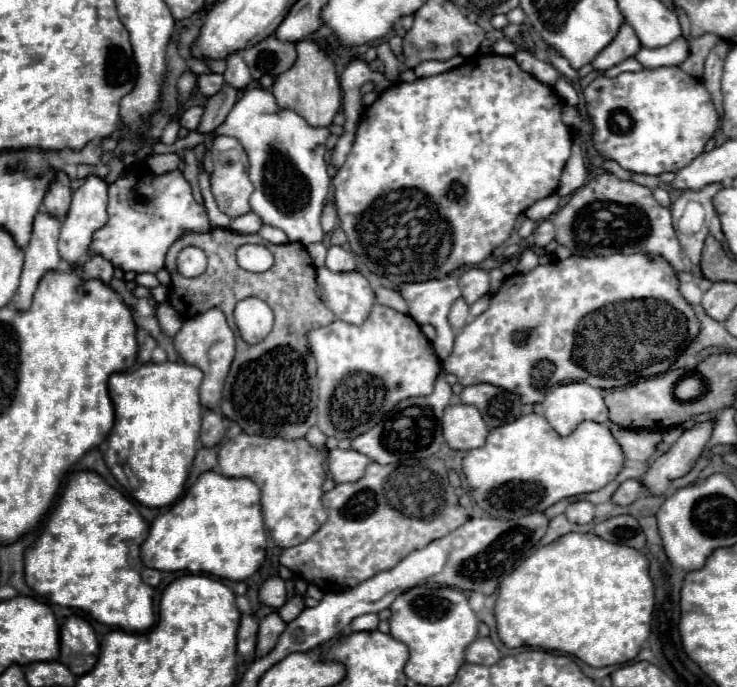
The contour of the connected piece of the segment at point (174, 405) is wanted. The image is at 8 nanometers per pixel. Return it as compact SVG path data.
M164 362L164 364L140 364L130 372L112 374L108 382L110 398L114 402L114 428L108 438L108 450L104 454L106 466L112 470L116 480L132 494L134 500L138 500L144 506L150 508L164 508L174 504L186 484L196 444L198 444L198 432L200 432L200 416L202 416L202 404L200 404L200 384L202 384L202 370L196 366L188 366L182 362Z

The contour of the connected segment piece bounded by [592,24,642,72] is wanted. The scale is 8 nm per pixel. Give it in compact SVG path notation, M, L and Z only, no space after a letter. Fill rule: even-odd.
M622 24L618 36L594 58L592 66L594 66L596 70L602 70L602 72L604 72L604 70L616 66L616 64L622 62L622 60L636 56L636 52L638 52L640 48L642 48L642 44L640 44L640 40L638 40L634 28L632 28L630 24Z

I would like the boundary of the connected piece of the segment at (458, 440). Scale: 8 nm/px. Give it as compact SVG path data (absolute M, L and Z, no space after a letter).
M456 404L444 410L442 418L444 440L454 450L472 450L486 442L488 426L482 420L478 408L470 404Z

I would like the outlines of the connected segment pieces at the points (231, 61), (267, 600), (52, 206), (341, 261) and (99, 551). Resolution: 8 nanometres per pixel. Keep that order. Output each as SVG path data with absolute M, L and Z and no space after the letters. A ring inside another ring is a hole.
M232 52L226 58L226 70L224 70L224 80L228 84L234 84L234 88L246 88L252 78L250 78L250 70L246 66L246 62L242 60L240 52Z
M274 576L270 580L266 580L260 588L260 600L272 608L280 608L286 602L286 588L284 588L284 580Z
M58 170L46 196L44 196L44 208L46 212L54 212L54 216L62 218L66 214L66 208L70 206L70 178L66 176L66 172Z
M330 246L326 266L332 272L350 272L356 268L356 256L344 246Z
M76 470L68 476L64 492L58 498L56 508L48 516L36 542L24 554L26 584L50 604L68 608L80 608L94 620L124 628L126 632L146 632L154 624L152 588L140 578L142 562L138 560L138 548L146 538L146 522L138 508L118 490L108 486L102 476L92 470Z

